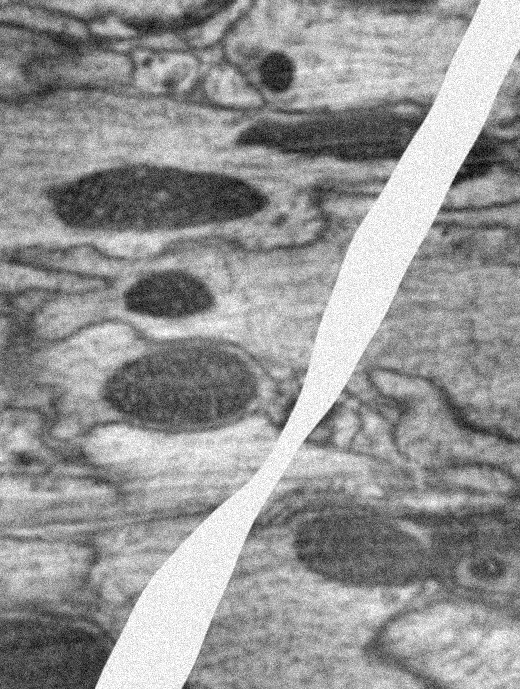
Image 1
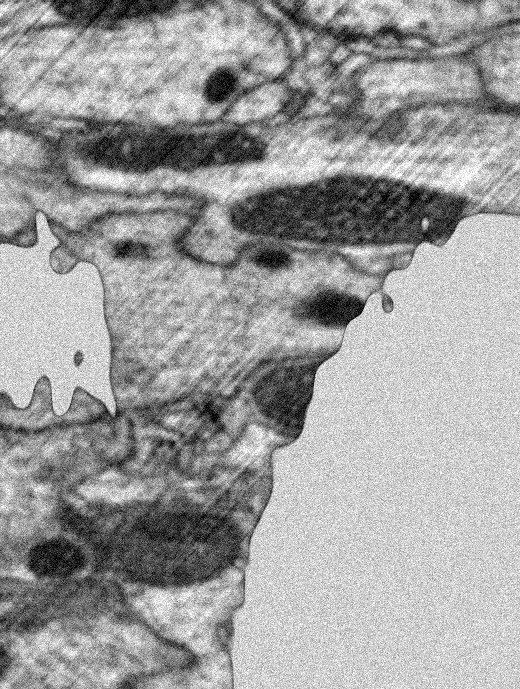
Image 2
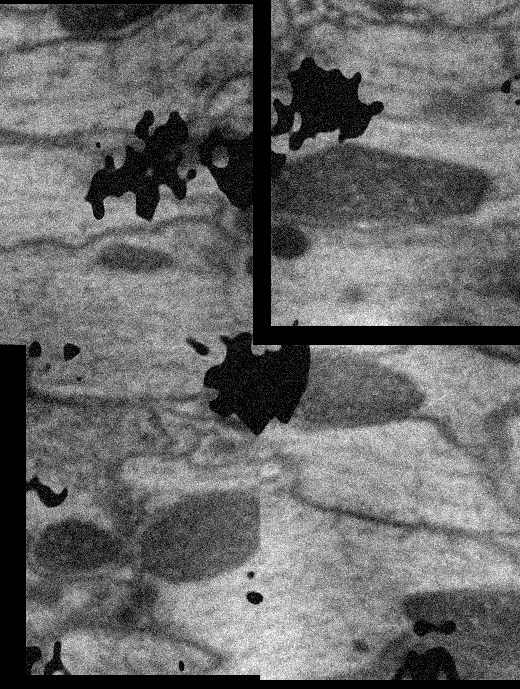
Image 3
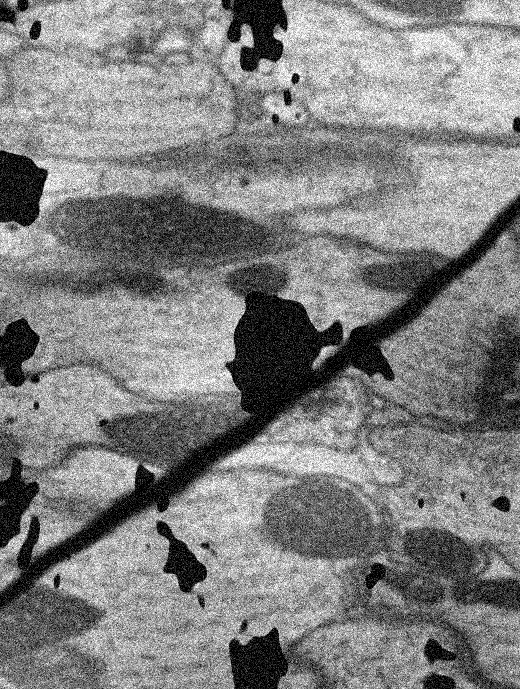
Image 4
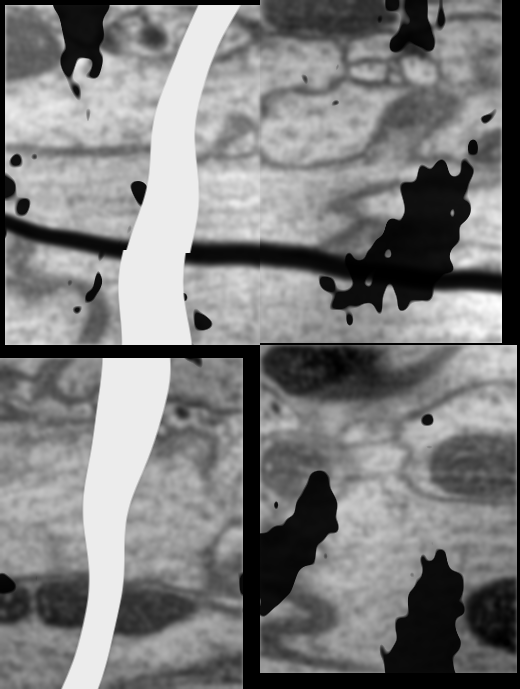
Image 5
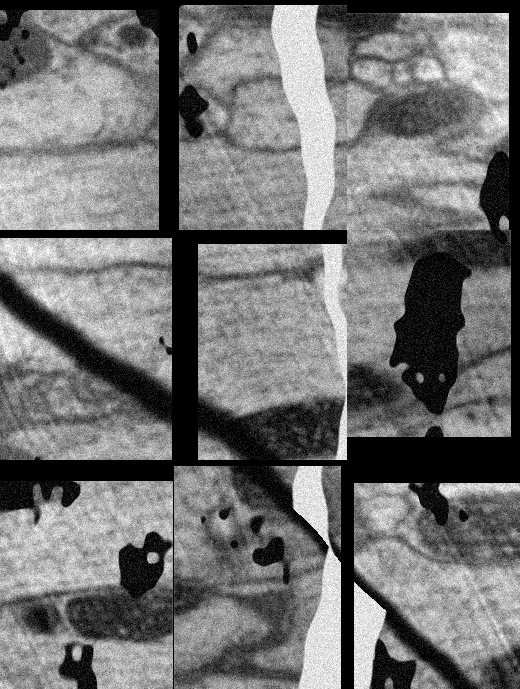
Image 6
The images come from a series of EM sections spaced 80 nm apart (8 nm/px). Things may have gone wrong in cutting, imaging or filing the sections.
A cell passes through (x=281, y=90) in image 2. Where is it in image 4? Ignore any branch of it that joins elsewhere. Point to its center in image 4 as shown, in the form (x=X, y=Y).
(x=280, y=107)

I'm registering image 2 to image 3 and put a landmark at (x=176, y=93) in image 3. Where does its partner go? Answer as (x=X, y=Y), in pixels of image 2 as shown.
(x=183, y=94)

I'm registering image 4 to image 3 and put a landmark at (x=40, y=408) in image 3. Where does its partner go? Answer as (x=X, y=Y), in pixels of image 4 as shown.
(x=479, y=442)

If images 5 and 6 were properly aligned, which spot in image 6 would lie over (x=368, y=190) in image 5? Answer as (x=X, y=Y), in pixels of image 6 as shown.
(x=367, y=183)

